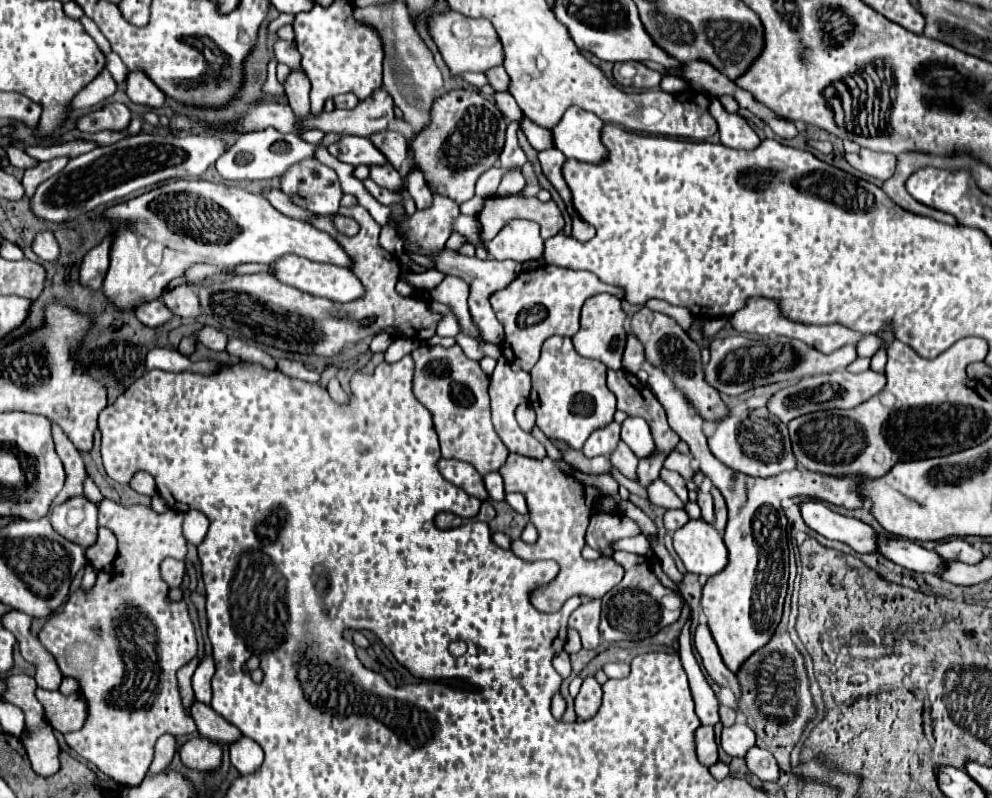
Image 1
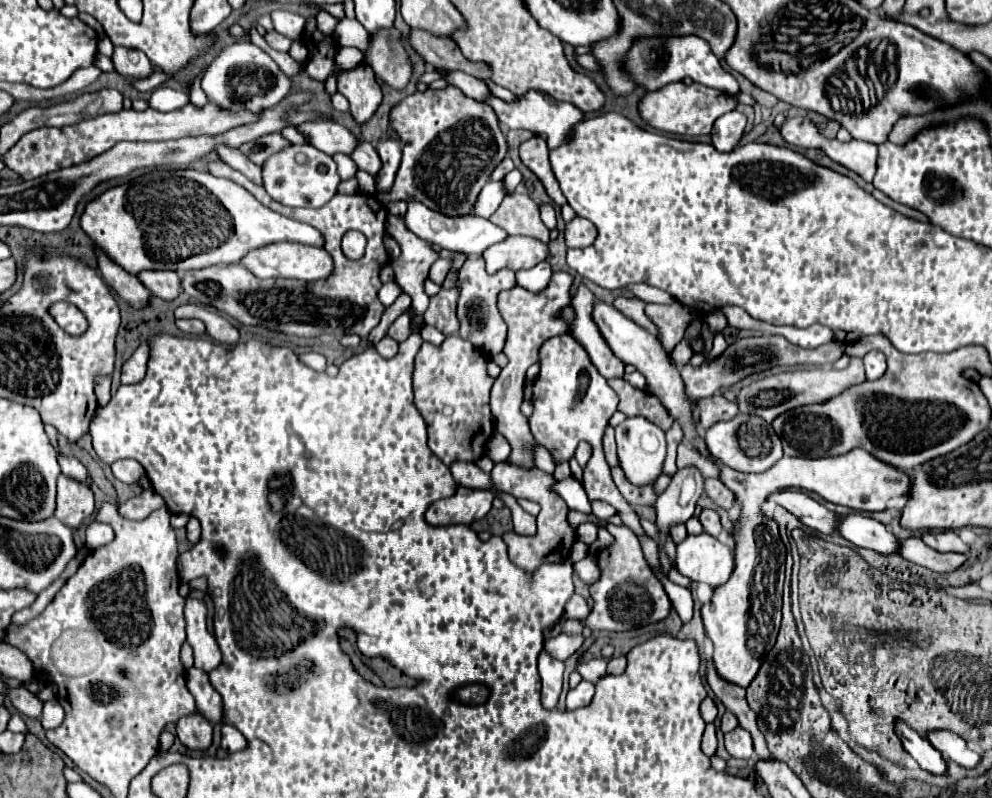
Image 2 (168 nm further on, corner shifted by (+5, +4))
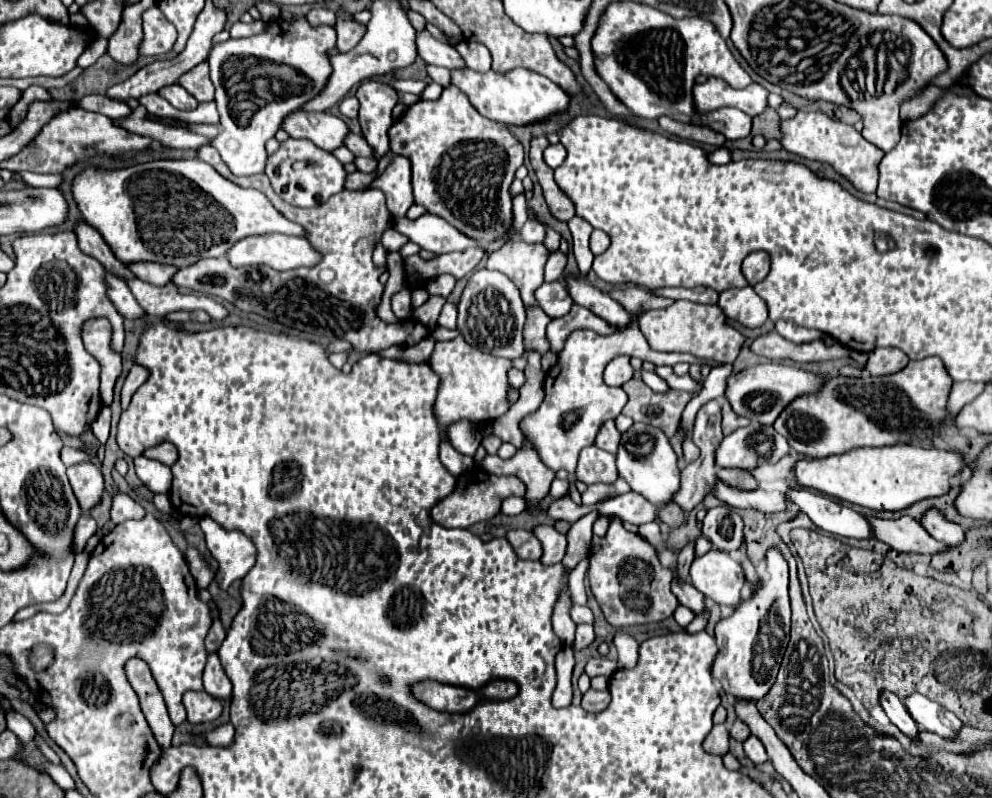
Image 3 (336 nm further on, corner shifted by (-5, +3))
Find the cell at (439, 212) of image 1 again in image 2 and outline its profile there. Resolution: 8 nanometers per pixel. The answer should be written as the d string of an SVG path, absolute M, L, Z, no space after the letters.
M389 215L387 217L387 231L391 237L395 237L401 245L401 255L391 263L393 265L393 271L395 271L395 283L399 285L399 289L403 293L407 293L411 299L413 299L413 305L411 305L411 311L413 311L413 319L411 319L411 333L419 333L421 327L425 325L423 323L423 313L429 305L429 297L423 289L423 283L429 275L429 267L437 261L437 253L431 249L431 245L427 241L421 241L417 235L413 235L409 229L405 229L405 225L401 225L403 219L401 217L395 217L395 215Z

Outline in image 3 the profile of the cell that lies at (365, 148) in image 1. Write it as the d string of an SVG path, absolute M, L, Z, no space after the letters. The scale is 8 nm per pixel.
M329 112L291 114L283 130L287 130L291 138L307 138L323 150L341 148L349 134L349 126Z

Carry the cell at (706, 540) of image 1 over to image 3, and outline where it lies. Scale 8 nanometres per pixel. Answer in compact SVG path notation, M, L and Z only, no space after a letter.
M711 548L707 554L697 556L689 570L691 584L705 594L705 598L737 606L741 602L741 588L745 584L743 568L727 552Z

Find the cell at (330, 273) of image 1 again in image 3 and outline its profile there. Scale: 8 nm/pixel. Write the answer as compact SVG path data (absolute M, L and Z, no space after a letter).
M265 234L255 238L243 238L229 254L233 266L271 266L277 272L313 268L321 262L321 254L309 244L307 238L295 238L285 234Z

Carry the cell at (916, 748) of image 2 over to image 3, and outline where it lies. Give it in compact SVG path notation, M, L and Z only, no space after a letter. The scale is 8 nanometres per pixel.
M883 692L881 694L881 706L885 710L885 714L889 716L889 720L909 738L909 740L919 740L919 728L917 722L911 718L911 714L907 712L905 704L891 692Z

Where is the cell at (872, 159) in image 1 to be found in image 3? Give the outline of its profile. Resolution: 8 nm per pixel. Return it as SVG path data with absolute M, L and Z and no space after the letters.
M797 112L793 120L781 122L781 144L785 150L799 154L805 159L819 162L829 162L835 166L839 174L849 178L853 186L861 192L875 192L877 190L877 178L879 178L879 162L883 160L885 152L873 144L869 144L853 126L847 126L843 122L831 120L823 112L811 112L811 118L827 118L827 122L807 122L807 112Z

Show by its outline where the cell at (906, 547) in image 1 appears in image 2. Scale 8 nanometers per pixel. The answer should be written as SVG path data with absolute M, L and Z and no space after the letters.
M861 513L843 515L837 523L837 533L851 541L855 547L865 547L877 553L895 553L899 549L897 539L887 531L887 527Z

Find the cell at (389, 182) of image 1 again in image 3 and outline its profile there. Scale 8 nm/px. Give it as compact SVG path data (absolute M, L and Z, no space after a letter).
M349 134L347 136L347 144L345 144L355 156L363 156L363 158L375 158L375 150L367 144L367 140L361 134Z

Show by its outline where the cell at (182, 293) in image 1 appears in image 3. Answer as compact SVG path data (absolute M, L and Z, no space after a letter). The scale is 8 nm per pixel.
M137 262L137 266L129 266L129 270L143 282L155 284L155 286L167 286L171 278L175 276L175 266L165 264L153 264L153 262Z

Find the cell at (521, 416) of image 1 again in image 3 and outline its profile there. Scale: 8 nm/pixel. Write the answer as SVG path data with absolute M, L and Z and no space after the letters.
M618 477L615 484L592 484L581 494L582 504L594 505L604 500L604 498L615 498L629 492L630 490L630 486L621 477Z

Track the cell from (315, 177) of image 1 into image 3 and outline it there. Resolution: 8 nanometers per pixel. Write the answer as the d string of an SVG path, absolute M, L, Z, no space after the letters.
M297 138L281 142L281 148L267 158L265 174L269 176L273 190L285 202L299 208L321 206L321 200L327 202L331 196L345 190L345 180L347 180L343 164L331 152L315 146L311 140L297 140Z

